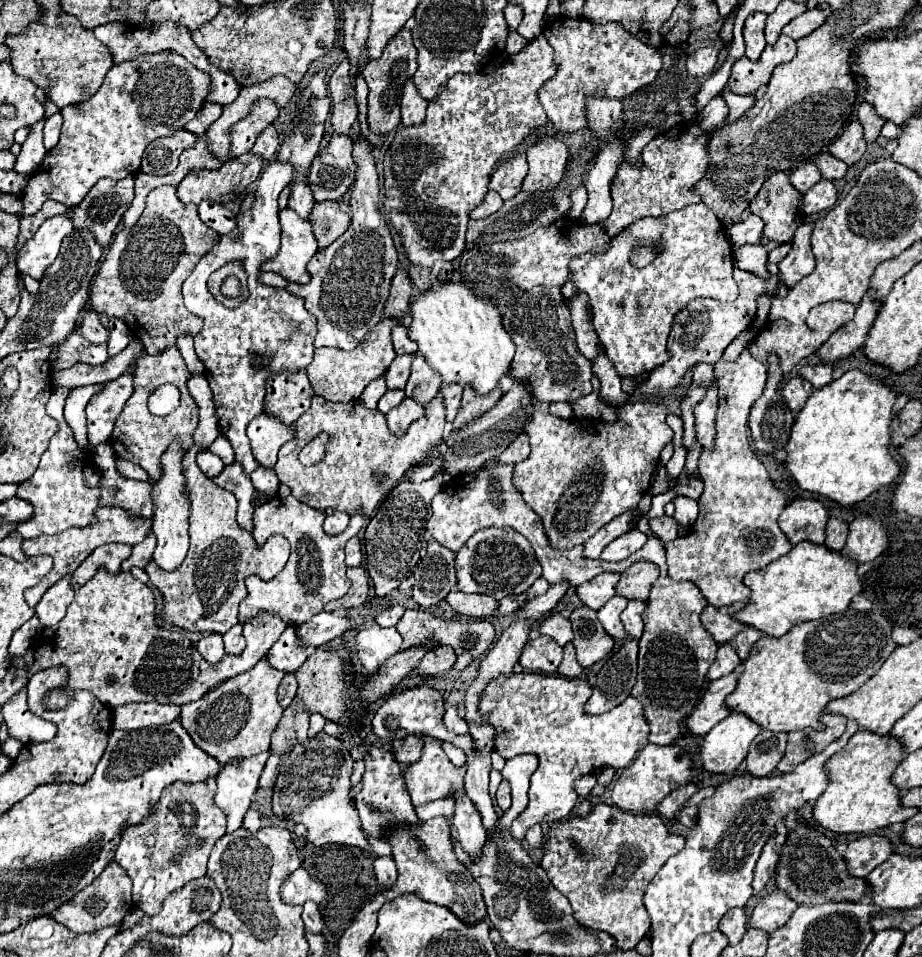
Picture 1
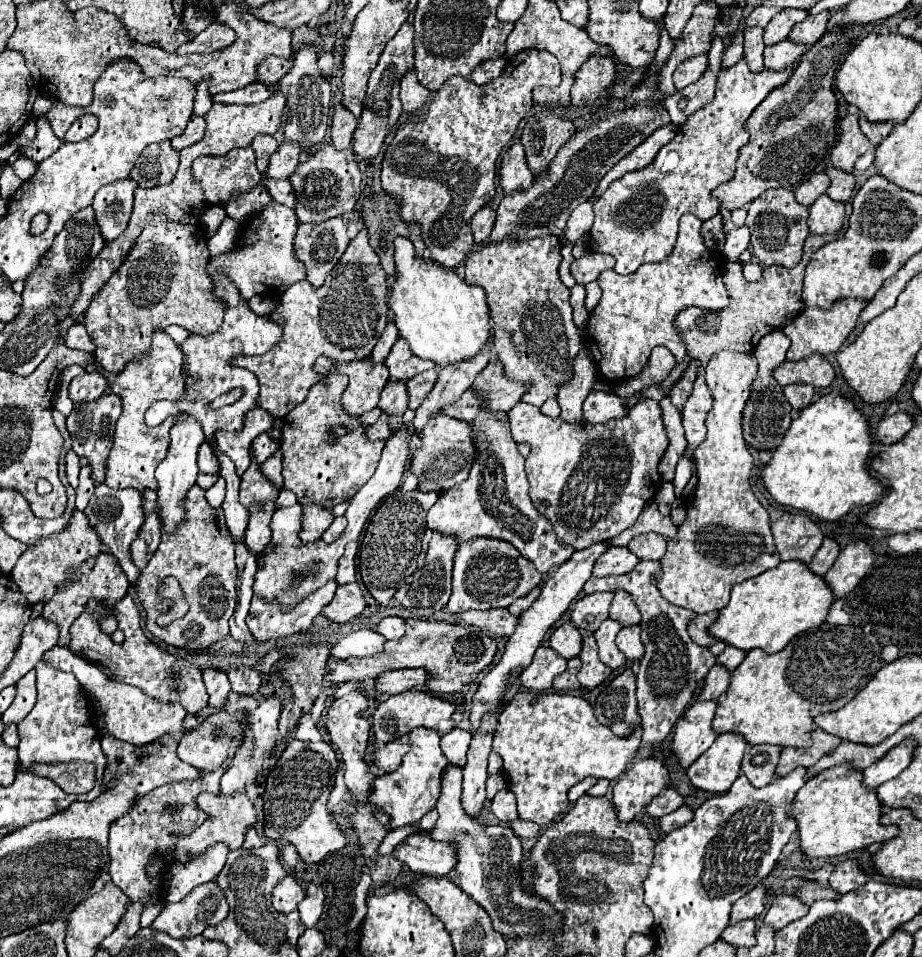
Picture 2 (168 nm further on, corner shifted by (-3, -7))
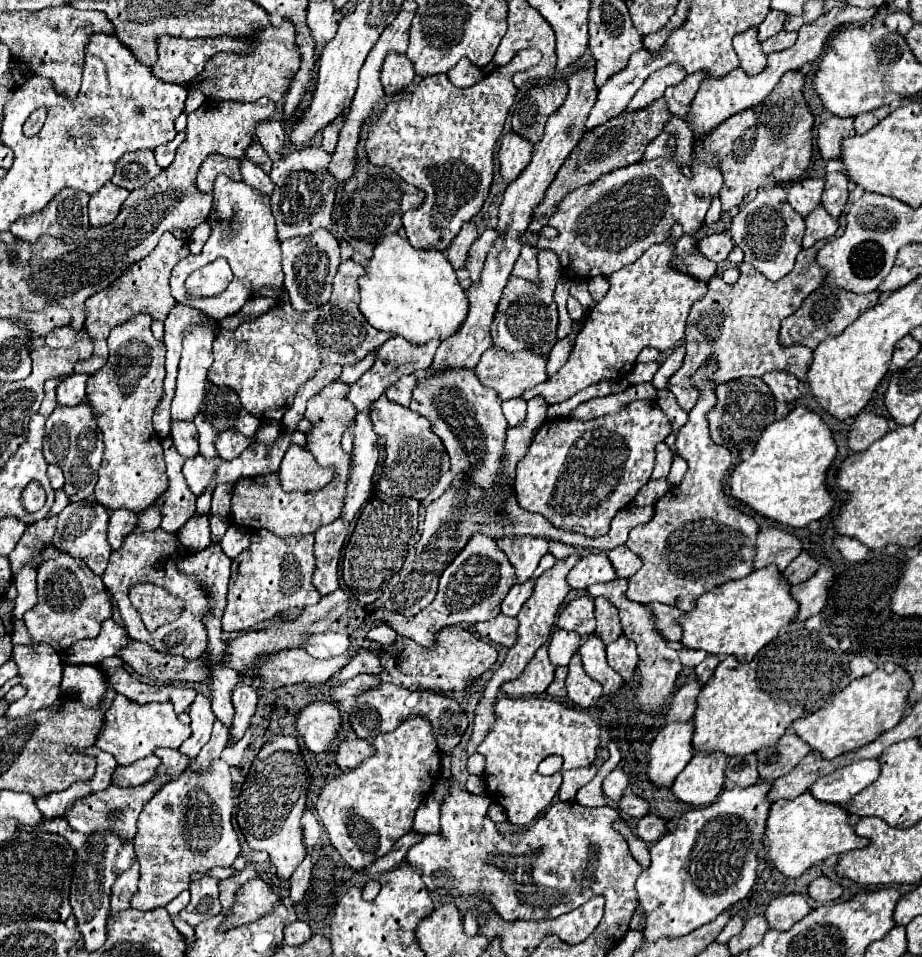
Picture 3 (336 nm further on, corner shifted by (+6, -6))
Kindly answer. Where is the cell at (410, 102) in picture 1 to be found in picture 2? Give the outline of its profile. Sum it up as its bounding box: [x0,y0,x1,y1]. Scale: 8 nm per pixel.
[400,71,430,113]

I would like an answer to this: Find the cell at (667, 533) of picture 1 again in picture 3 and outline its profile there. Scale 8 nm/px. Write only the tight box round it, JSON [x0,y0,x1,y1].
[609,544,643,578]

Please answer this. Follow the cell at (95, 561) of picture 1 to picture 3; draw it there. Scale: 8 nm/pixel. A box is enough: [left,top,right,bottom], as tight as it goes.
[23,552,113,654]

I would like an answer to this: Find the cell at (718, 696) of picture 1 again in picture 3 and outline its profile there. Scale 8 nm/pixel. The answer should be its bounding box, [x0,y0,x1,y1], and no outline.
[649,720,695,786]

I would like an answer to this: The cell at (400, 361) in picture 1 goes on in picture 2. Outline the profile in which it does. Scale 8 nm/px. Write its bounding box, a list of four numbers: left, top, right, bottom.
[378,383,408,433]

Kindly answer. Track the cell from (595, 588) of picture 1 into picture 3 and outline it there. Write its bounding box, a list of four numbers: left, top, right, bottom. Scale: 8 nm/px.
[557,596,595,638]

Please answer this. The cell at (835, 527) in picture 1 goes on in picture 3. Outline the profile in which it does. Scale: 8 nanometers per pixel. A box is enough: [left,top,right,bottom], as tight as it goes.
[783,552,821,584]

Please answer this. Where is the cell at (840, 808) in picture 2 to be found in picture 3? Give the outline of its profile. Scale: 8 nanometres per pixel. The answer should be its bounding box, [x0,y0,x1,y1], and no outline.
[761,792,869,878]

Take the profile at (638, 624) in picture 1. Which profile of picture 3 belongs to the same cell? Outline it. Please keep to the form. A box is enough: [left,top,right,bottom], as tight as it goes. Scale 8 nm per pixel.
[607,634,639,680]

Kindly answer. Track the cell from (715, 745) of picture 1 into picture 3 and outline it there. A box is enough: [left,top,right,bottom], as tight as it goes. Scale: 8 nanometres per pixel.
[671,752,727,806]

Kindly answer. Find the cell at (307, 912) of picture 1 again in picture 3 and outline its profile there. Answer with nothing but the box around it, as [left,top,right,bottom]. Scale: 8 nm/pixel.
[291,856,311,906]

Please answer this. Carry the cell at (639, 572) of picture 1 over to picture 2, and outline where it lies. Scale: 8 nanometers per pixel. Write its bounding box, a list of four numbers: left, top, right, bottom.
[610,591,640,627]

